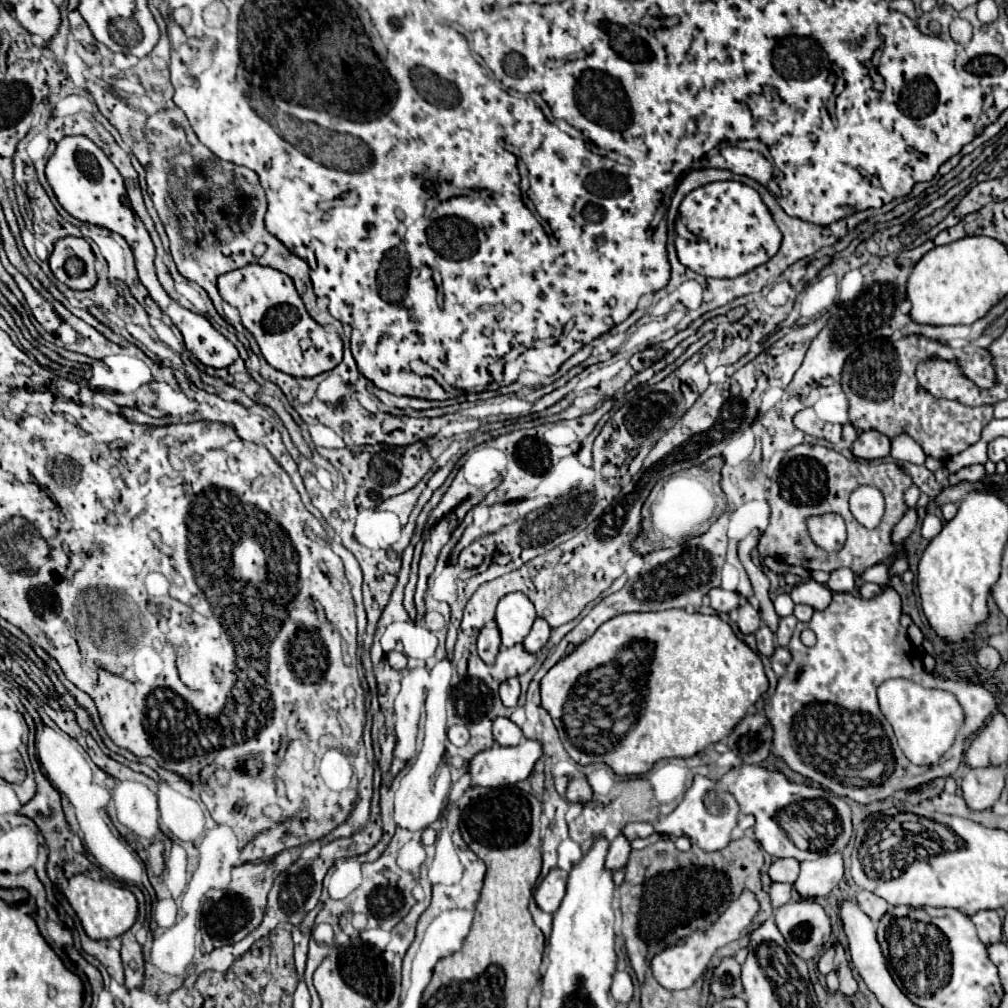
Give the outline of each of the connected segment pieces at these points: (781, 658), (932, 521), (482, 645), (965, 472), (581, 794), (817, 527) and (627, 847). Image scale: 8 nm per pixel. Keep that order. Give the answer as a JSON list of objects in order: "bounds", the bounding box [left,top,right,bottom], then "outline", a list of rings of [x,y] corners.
[{"bounds":[771,647,791,677],"outline":[[[777,647],[775,653],[771,655],[771,665],[773,665],[773,671],[781,677],[785,673],[785,667],[787,663],[791,661],[791,653],[785,649],[785,647]]]},{"bounds":[921,513,941,541],"outline":[[[929,513],[927,517],[925,517],[925,521],[923,521],[923,525],[921,525],[921,533],[923,533],[923,539],[927,539],[927,541],[931,541],[933,537],[937,537],[939,535],[939,531],[941,531],[941,521],[939,521],[939,517],[937,515],[933,515],[933,513]]]},{"bounds":[477,625,501,663],"outline":[[[485,625],[479,633],[479,641],[477,641],[477,649],[479,649],[479,657],[485,663],[493,663],[497,653],[499,653],[499,645],[501,645],[501,633],[495,625]]]},{"bounds":[955,465,987,481],"outline":[[[973,465],[973,467],[961,469],[961,471],[955,475],[955,479],[973,479],[973,481],[977,481],[977,479],[983,479],[985,475],[987,475],[987,471],[985,471],[983,465]]]},{"bounds":[567,777,593,803],"outline":[[[573,777],[567,785],[567,799],[569,801],[579,801],[579,803],[587,803],[593,797],[591,785],[587,783],[585,777]]]},{"bounds":[807,513,847,551],"outline":[[[825,513],[825,515],[813,515],[807,519],[809,535],[817,547],[823,551],[839,551],[845,545],[847,539],[847,527],[841,515],[837,513]]]},{"bounds":[607,835,631,869],"outline":[[[619,835],[617,839],[611,841],[611,847],[609,847],[609,855],[607,855],[607,861],[609,867],[619,869],[619,867],[625,867],[627,865],[627,859],[629,859],[629,853],[631,853],[631,843],[625,835]]]}]

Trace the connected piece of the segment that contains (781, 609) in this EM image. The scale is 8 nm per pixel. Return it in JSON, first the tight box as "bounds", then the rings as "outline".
{"bounds":[773,593,795,617],"outline":[[[787,593],[777,595],[777,599],[775,599],[773,603],[775,603],[775,611],[777,611],[777,615],[779,615],[779,617],[787,617],[787,615],[791,615],[791,613],[793,613],[795,603],[789,599],[789,595],[787,595]]]}

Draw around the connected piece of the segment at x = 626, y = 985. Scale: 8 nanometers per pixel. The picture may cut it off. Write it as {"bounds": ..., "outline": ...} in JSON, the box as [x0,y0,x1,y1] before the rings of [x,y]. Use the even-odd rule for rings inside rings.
{"bounds":[611,971,633,1003],"outline":[[[627,971],[615,973],[613,975],[613,985],[611,985],[611,995],[617,1003],[629,1003],[633,999],[633,979]]]}

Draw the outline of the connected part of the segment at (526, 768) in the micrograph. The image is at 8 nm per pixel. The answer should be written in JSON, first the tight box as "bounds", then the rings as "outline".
{"bounds":[471,739,543,787],"outline":[[[523,739],[515,747],[503,747],[495,743],[491,749],[477,753],[471,759],[471,785],[503,787],[527,779],[533,765],[543,755],[541,741]]]}

